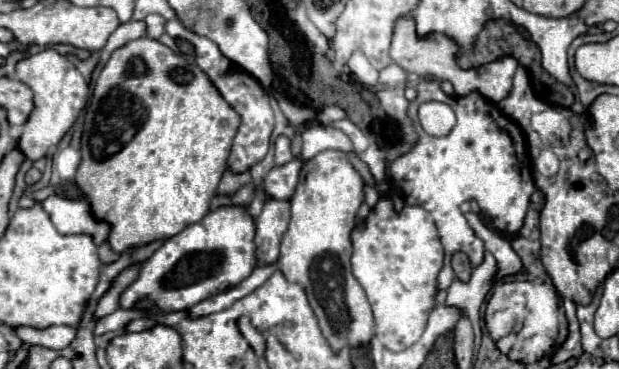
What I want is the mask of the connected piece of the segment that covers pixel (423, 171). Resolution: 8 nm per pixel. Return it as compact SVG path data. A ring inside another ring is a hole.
M424 79L424 81L418 83L416 91L418 91L418 97L410 103L408 117L414 123L418 139L416 139L414 147L408 153L404 153L394 163L390 163L388 173L390 173L390 179L394 179L394 187L402 195L406 205L420 205L434 217L438 233L440 233L440 241L442 241L442 247L444 247L444 267L438 273L438 289L448 289L450 283L454 281L454 271L450 267L450 259L452 259L452 255L456 251L466 253L470 257L472 267L478 267L484 261L482 239L466 237L466 229L468 227L466 227L464 215L460 213L460 205L464 201L472 201L474 199L474 201L478 201L480 209L486 213L486 216L490 217L495 230L500 231L500 233L518 233L522 223L524 223L524 217L526 217L526 211L528 211L528 205L530 205L530 195L536 191L536 185L532 181L532 169L530 169L528 159L526 159L524 131L514 121L504 117L500 113L498 105L492 105L478 91L472 91L472 93L468 93L464 97L448 97L438 87L438 81L426 81ZM424 101L444 101L444 103L448 103L454 109L454 113L458 117L458 123L450 131L450 135L446 135L446 137L426 135L426 131L420 127L418 115L416 115L418 105L424 103Z

